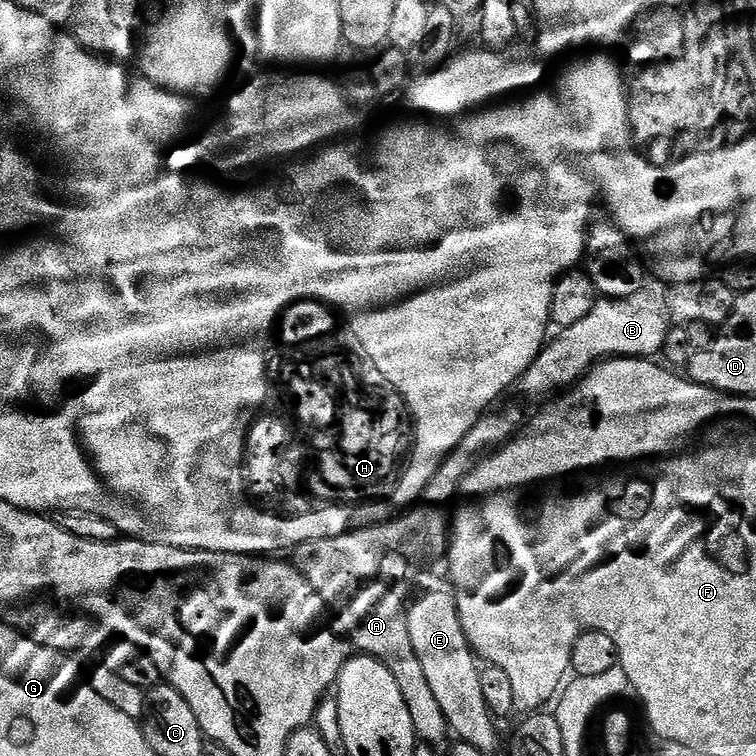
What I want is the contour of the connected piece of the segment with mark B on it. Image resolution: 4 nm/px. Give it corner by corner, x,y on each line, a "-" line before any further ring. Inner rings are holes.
645,290
629,300
597,299
589,317
563,329
557,340
552,338
547,341
546,347
521,378
518,391
528,400
543,401
571,389
591,368
609,358
655,357
666,342
670,321
667,306
650,292

